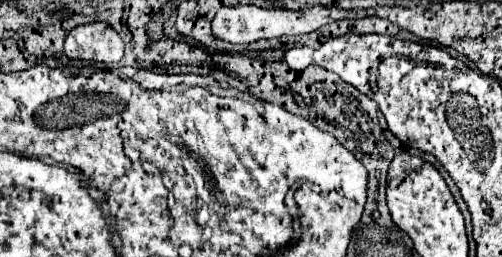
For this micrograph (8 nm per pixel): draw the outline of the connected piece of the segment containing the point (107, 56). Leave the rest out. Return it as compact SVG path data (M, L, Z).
M106 22L82 24L70 30L66 36L64 54L68 58L118 64L124 56L124 42Z

